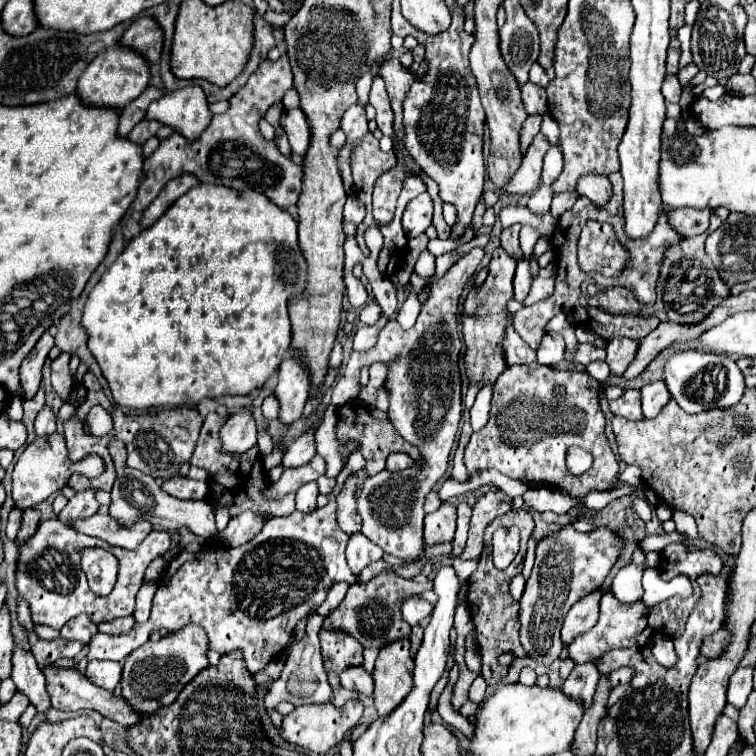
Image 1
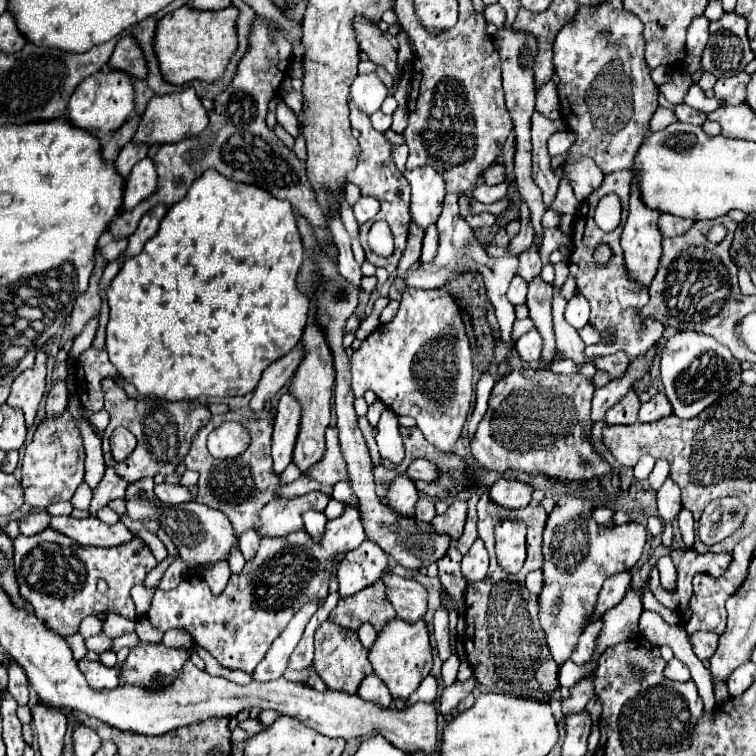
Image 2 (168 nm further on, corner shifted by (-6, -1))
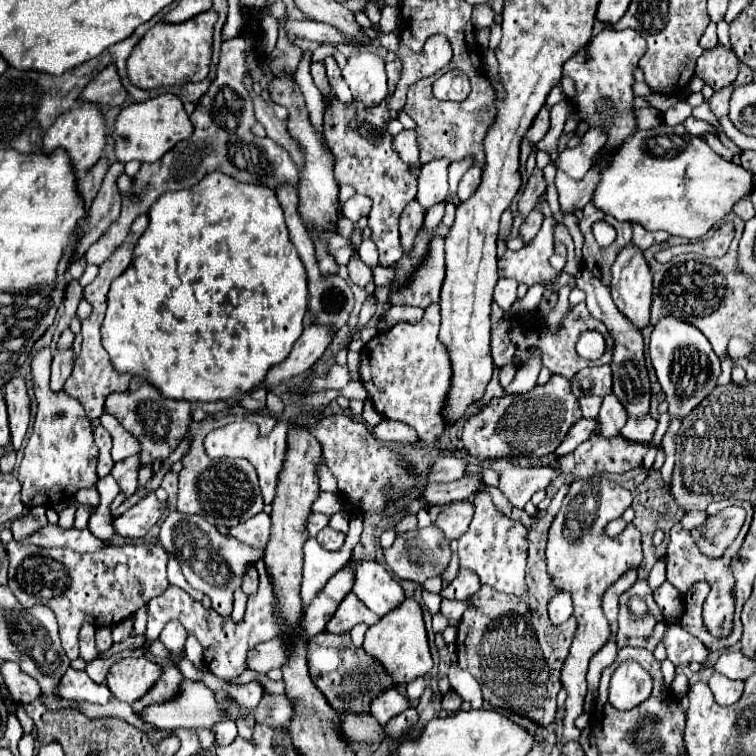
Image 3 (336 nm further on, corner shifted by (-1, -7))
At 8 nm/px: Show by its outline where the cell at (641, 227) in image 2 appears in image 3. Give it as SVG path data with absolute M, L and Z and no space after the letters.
M632 243L622 249L612 265L610 291L616 307L640 331L650 327L652 305L652 273L642 257L642 251Z

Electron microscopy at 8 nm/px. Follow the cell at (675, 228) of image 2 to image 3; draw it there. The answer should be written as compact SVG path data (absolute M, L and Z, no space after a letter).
M632 225L632 243L638 249L648 249L650 245L660 245L664 243L670 235L664 231L646 231L642 225Z

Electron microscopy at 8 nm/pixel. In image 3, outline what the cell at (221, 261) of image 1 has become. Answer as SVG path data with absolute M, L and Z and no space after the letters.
M210 173L198 185L178 193L164 193L148 213L148 229L138 239L134 247L134 257L130 269L114 279L108 293L108 309L102 323L102 345L108 351L114 369L120 373L132 373L162 391L164 397L184 399L184 401L220 401L230 397L246 395L250 389L264 381L270 367L282 363L296 339L302 335L302 321L306 315L308 303L308 285L306 285L306 269L288 239L288 229L284 223L284 213L276 199L276 193L266 185L250 185L242 181L234 181L234 177L226 177L224 173Z

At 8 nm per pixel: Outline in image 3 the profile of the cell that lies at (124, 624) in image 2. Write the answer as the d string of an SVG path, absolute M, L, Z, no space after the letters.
M98 627L96 629L96 649L98 653L104 653L112 647L112 629L110 627Z

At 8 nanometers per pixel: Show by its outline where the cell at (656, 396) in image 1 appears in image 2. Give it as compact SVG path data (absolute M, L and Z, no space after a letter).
M657 393L647 403L641 405L639 421L641 423L651 423L651 421L659 421L659 419L669 417L669 415L671 415L671 403L667 403L667 395Z

